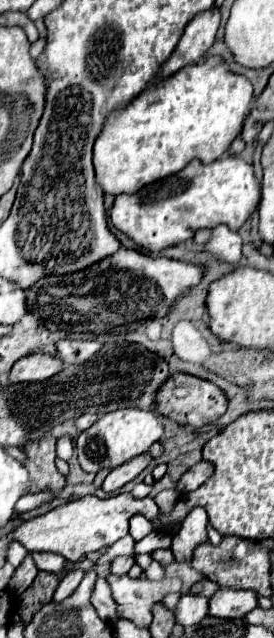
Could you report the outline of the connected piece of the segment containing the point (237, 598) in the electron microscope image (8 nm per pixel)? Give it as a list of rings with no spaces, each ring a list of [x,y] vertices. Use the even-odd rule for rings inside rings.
[[[217,589],[209,599],[209,615],[221,619],[241,619],[257,607],[257,593],[239,589]]]

